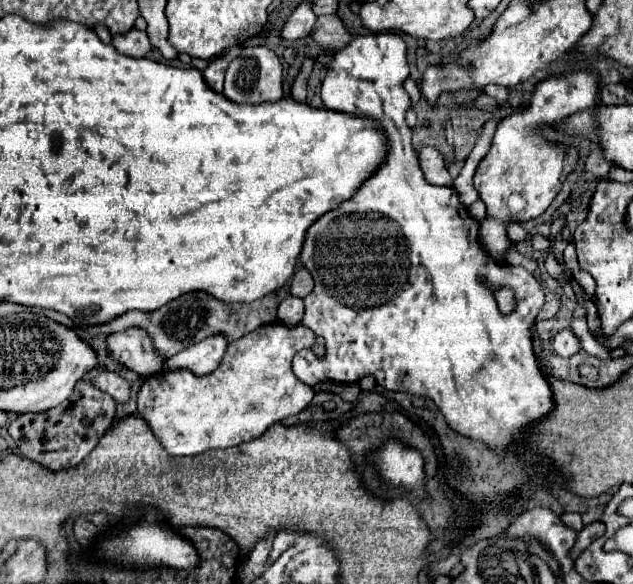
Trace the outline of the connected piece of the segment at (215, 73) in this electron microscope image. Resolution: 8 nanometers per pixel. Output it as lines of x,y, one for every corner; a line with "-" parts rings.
241,47
225,49
225,51
221,53
221,57
213,59
213,61
207,65
207,69
203,71
203,77
205,77
207,85
209,85
211,89
215,89
217,93
223,91
223,77
225,77
225,69
227,69
229,61
235,59
239,53
241,53

